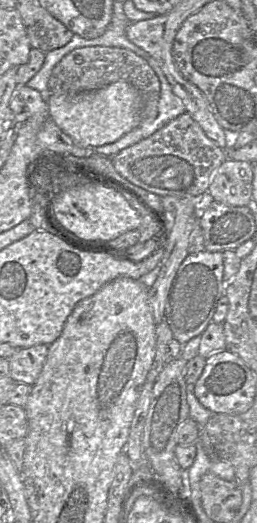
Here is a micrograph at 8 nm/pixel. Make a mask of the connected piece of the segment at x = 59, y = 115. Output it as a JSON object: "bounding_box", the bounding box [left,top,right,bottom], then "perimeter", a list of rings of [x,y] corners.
{"bounding_box":[47,81,141,147],"perimeter":[[[126,81],[113,82],[93,91],[52,94],[47,104],[49,117],[80,147],[114,143],[141,123],[141,95]]]}

